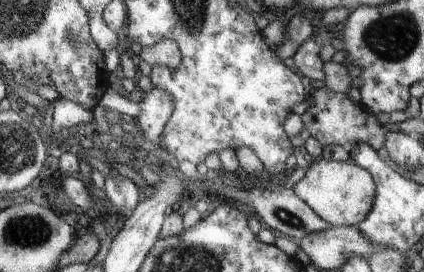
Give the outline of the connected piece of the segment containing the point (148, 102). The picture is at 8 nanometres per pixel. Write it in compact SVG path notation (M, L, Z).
M157 86L144 93L139 102L141 112L137 114L136 122L143 135L155 141L161 138L165 125L173 116L173 96Z

